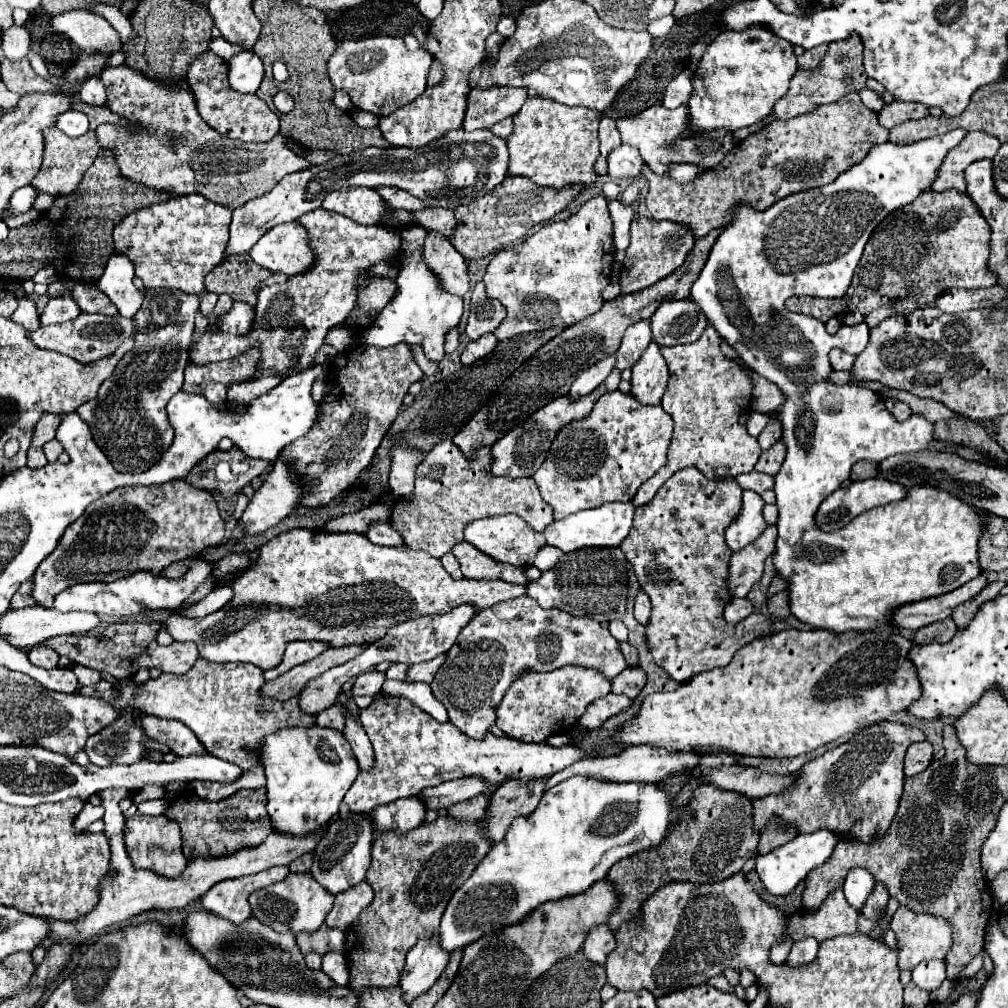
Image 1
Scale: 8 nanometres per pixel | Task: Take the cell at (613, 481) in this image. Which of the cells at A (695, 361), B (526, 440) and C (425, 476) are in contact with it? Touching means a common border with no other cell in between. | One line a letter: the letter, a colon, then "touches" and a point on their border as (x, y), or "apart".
A: touches (667, 450)
B: touches (570, 423)
C: touches (542, 497)

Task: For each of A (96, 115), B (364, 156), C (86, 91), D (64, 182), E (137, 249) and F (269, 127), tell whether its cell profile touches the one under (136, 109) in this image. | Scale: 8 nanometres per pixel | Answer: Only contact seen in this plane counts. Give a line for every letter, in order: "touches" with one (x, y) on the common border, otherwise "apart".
A: touches (111, 111)
B: touches (271, 187)
C: touches (104, 89)
D: touches (96, 139)
E: touches (204, 197)
F: touches (215, 129)

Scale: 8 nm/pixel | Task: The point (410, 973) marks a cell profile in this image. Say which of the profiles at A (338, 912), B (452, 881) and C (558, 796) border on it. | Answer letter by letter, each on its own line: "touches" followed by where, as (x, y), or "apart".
A: apart
B: touches (407, 953)
C: touches (439, 944)

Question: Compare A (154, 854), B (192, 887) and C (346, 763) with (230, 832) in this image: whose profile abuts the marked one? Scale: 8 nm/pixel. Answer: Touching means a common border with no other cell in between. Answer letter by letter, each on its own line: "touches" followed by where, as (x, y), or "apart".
A: touches (179, 832)
B: touches (233, 851)
C: touches (266, 809)

